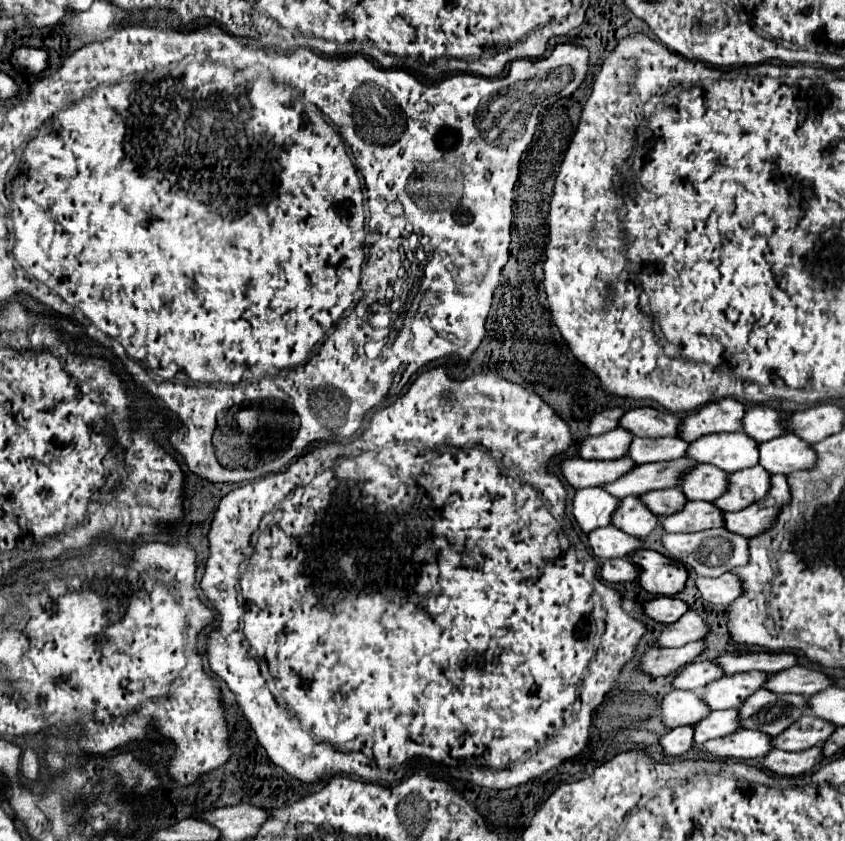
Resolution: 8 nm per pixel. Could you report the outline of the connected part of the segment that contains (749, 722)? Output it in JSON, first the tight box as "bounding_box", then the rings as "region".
{"bounding_box":[740,688,810,736],"region":[[[762,688],[742,704],[740,726],[778,736],[778,732],[784,732],[798,716],[810,712],[806,700],[808,696],[766,692],[766,688]]]}

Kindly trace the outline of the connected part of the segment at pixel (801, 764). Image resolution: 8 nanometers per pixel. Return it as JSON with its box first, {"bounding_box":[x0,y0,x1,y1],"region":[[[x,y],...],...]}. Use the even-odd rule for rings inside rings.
{"bounding_box":[762,746,822,776],"region":[[[814,746],[802,752],[780,752],[772,750],[768,756],[762,758],[762,766],[776,772],[776,774],[788,774],[798,776],[804,772],[810,772],[816,764],[822,762],[822,746]]]}

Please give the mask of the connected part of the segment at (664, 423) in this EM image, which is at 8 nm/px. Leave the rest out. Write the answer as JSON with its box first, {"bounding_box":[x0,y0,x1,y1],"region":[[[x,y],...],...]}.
{"bounding_box":[620,408,682,438],"region":[[[634,408],[628,410],[620,420],[622,428],[628,428],[640,438],[662,438],[664,434],[678,436],[680,424],[682,420],[678,416],[670,412],[660,412],[656,408]]]}

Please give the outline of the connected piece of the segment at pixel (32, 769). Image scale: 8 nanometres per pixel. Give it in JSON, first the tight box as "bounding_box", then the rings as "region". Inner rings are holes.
{"bounding_box":[22,748,40,778],"region":[[[26,748],[22,752],[22,774],[28,778],[36,778],[38,776],[38,768],[40,768],[40,760],[36,758],[36,752],[32,752],[30,748]]]}

